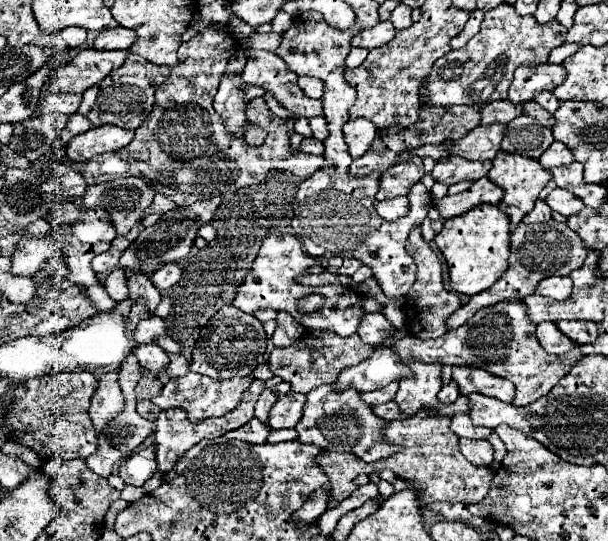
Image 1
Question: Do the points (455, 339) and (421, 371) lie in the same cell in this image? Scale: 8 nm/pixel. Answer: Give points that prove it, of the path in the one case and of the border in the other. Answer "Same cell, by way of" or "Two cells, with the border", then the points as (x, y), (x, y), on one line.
Two cells, with the border (408, 365), (411, 359), (427, 363), (435, 363), (438, 361), (443, 365)

